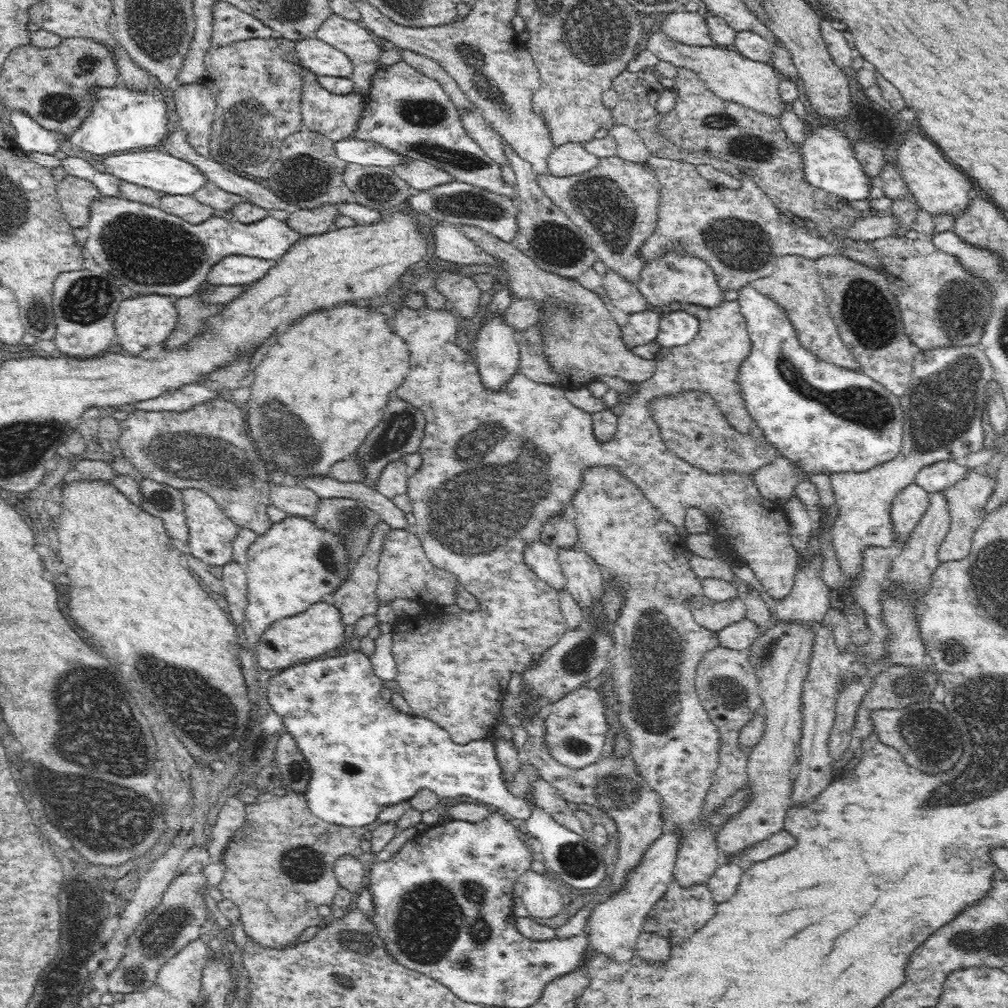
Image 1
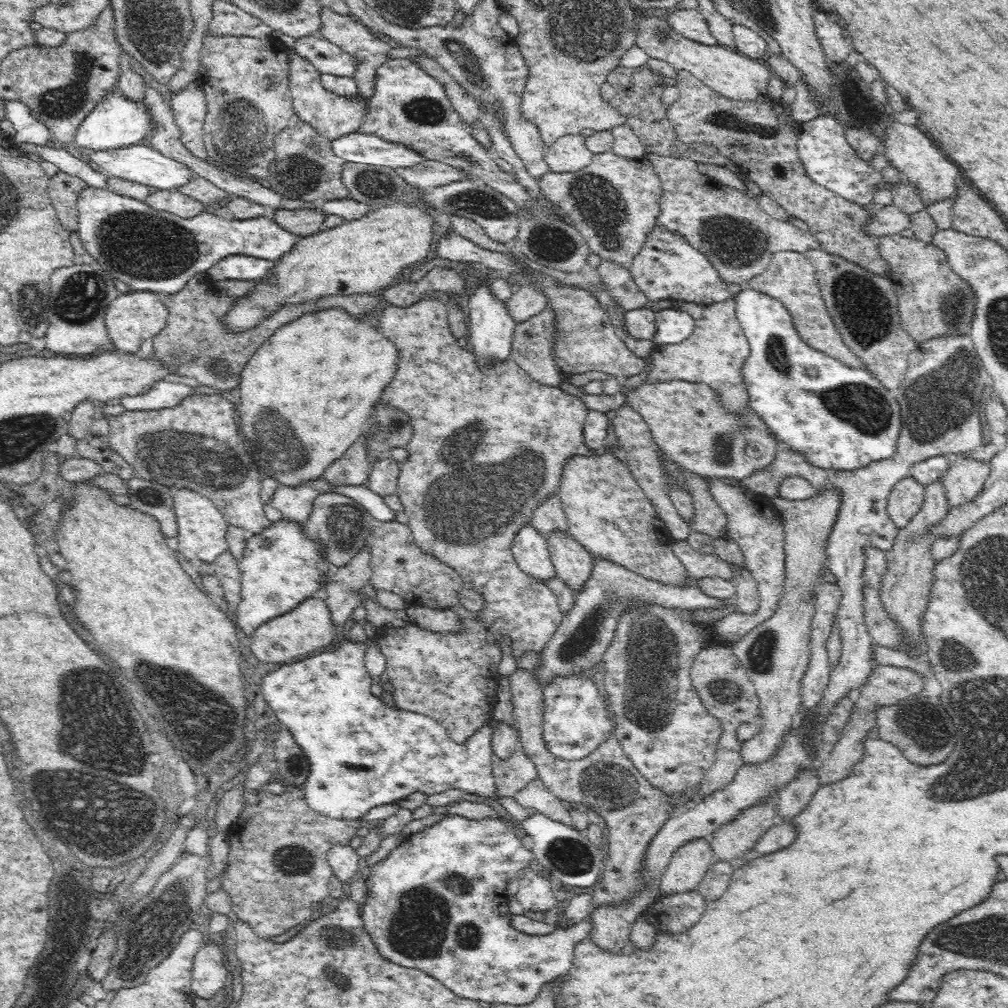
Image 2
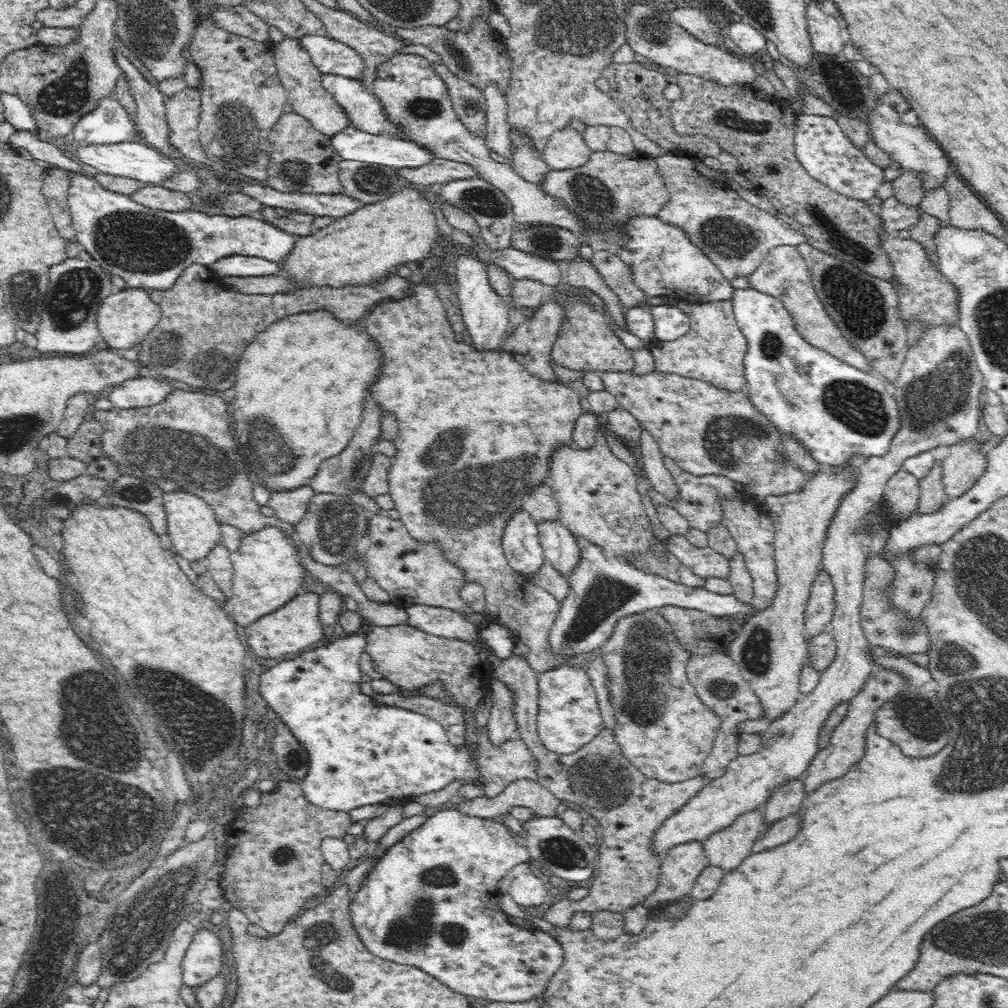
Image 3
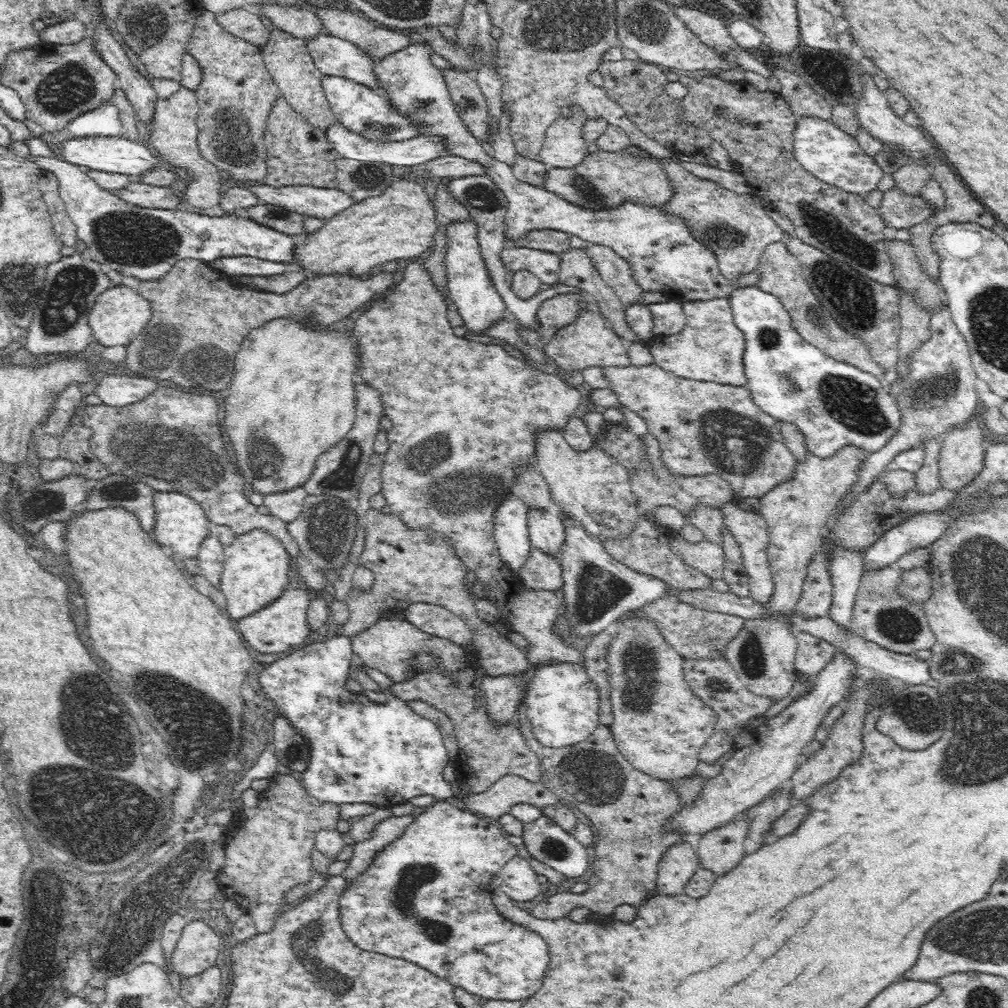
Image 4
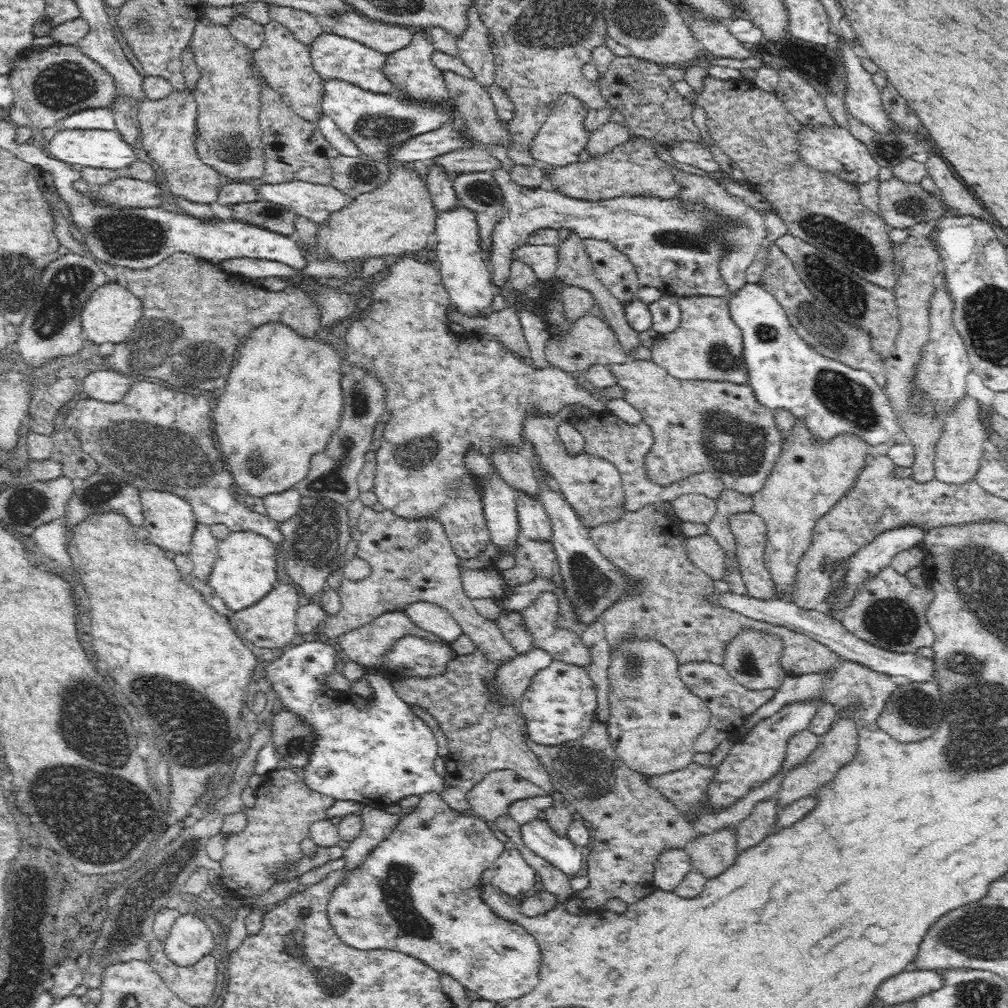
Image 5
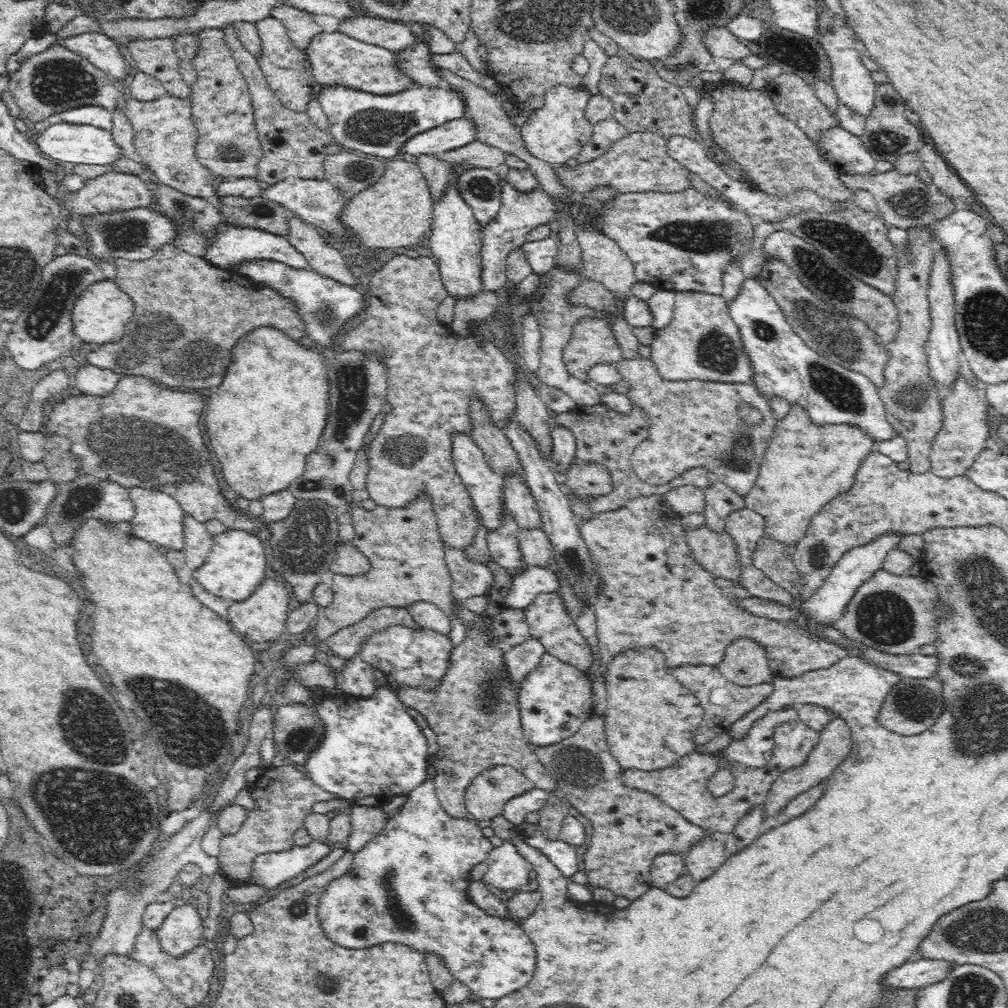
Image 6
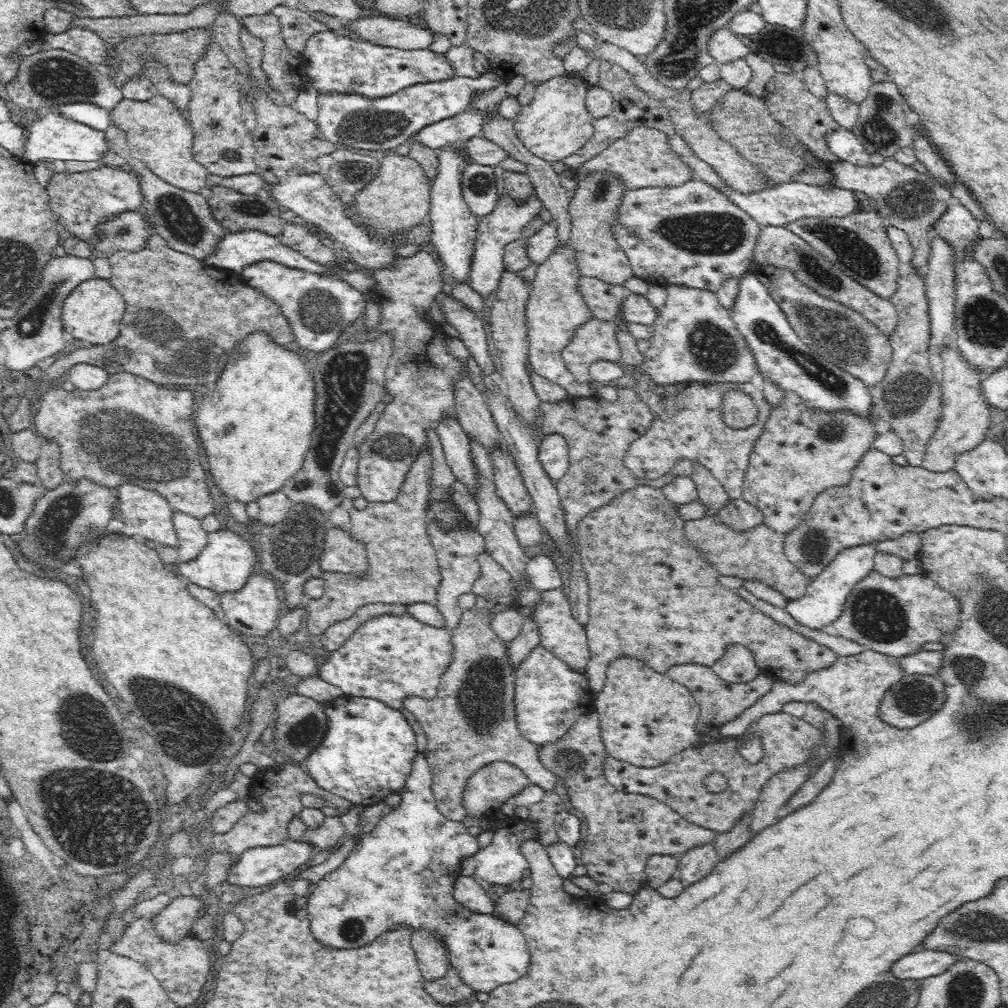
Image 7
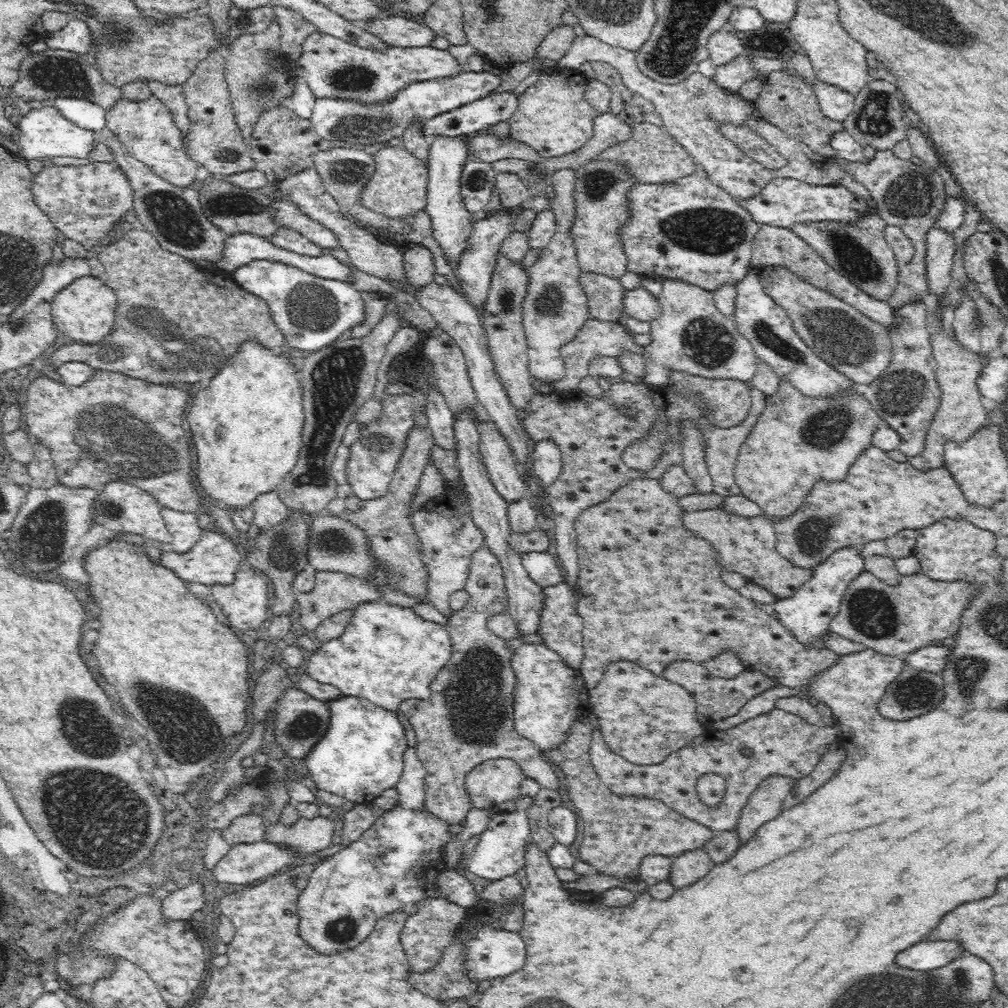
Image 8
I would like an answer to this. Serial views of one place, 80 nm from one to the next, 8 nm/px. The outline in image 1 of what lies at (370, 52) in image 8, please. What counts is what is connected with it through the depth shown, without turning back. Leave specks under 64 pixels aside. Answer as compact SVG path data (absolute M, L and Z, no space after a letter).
M314 35L297 41L296 50L301 68L307 68L318 77L349 78L352 75L353 65L348 55Z

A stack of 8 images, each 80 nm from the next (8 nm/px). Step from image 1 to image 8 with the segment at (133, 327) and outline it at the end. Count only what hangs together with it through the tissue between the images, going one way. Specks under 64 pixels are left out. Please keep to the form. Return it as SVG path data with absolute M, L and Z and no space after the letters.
M90 275L77 278L56 294L51 304L51 316L57 332L70 336L80 343L90 344L100 342L100 339L109 333L116 305L115 291L100 278Z

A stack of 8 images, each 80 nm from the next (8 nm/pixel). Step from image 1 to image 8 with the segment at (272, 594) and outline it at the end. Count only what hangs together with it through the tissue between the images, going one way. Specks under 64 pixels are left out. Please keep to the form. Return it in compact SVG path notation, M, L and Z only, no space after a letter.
M216 528L204 530L204 532L201 535L202 538L200 538L200 542L198 542L198 544L196 544L196 546L194 546L194 548L192 548L192 550L190 550L188 554L176 554L175 552L164 552L164 556L160 558L161 565L168 567L170 570L174 571L182 580L186 580L186 583L198 583L206 586L214 586L216 583L218 583L218 585L228 585L230 582L234 582L235 574L240 570L241 564L243 562L246 562L246 560L248 559L248 556L246 556L245 548L239 546L238 544L237 545L234 544L234 542L229 537L227 537L224 532L220 532Z

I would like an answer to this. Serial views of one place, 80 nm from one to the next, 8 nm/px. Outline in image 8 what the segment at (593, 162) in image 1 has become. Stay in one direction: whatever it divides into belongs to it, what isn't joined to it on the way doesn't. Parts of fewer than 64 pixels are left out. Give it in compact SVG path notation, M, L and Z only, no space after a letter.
M556 70L552 74L540 76L540 80L534 86L530 86L524 92L524 96L518 98L517 109L507 120L511 136L532 147L544 159L570 154L584 146L584 143L588 142L588 139L593 135L593 121L598 115L585 96L587 84L586 78L580 74L574 74L572 70Z

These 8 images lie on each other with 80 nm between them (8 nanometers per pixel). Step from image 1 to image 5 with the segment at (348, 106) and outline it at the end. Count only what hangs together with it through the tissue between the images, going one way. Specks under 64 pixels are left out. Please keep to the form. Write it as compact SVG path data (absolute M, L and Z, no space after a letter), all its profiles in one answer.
M276 20L270 21L264 27L263 45L253 52L266 84L272 87L281 100L297 115L308 121L319 122L326 115L323 108L323 80L313 69L309 45L300 42L293 34Z

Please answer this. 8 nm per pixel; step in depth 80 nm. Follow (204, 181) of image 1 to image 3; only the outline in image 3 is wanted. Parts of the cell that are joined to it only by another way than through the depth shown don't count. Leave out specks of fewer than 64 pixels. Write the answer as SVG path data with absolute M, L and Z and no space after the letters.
M137 139L123 143L80 146L76 150L76 156L78 156L80 162L98 168L98 172L102 172L102 174L133 178L150 185L163 186L164 181L171 179L181 170L171 158L162 155L156 148L138 142Z

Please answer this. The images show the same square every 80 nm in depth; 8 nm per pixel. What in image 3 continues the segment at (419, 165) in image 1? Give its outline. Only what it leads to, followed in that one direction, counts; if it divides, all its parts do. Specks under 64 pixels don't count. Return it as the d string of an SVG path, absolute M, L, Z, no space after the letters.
M433 157L430 162L416 168L399 168L398 174L408 182L429 186L434 184L446 184L462 179L474 179L477 177L472 165L458 161Z

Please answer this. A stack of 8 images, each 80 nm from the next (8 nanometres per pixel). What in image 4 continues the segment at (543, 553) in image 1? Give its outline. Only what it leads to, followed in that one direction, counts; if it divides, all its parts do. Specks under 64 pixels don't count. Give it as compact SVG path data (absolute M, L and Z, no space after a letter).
M516 495L507 497L495 514L496 546L501 559L514 571L526 564L534 550L527 514L528 509Z

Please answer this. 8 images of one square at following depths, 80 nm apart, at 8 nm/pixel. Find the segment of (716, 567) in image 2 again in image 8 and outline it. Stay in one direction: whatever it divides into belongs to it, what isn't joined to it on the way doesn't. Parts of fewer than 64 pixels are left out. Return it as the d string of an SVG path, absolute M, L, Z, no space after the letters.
M718 508L685 512L681 517L684 519L686 529L698 537L704 537L716 548L716 553L720 556L721 564L724 565L725 570L740 573L752 583L763 586L777 598L792 597L800 586L812 576L812 569L797 567L778 553L775 530L764 514L744 518Z

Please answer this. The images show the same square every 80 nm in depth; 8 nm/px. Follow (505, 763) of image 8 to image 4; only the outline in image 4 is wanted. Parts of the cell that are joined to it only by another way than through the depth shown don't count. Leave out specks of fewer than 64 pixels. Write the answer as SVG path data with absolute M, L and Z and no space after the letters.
M516 775L500 777L487 791L472 793L465 798L465 810L496 821L508 814L512 806L528 803L543 811L559 802L559 797L541 782L530 782Z

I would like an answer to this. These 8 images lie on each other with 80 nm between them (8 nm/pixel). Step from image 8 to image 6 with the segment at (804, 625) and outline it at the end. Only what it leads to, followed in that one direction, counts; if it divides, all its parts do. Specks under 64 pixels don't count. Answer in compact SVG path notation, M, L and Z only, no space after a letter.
M886 533L865 546L852 548L832 567L828 576L824 578L824 584L816 590L815 595L812 595L808 601L802 602L798 607L803 610L803 614L809 620L819 622L819 624L833 624L844 614L844 610L856 594L858 587L862 586L877 570L883 568L886 556L892 550L898 550L902 539L908 535L910 534Z

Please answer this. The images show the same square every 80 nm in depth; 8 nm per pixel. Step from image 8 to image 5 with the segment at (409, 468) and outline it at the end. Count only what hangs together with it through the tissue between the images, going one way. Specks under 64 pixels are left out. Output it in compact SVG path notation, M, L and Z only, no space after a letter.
M365 508L359 517L359 530L362 533L357 542L357 556L370 565L371 574L361 581L342 581L337 590L341 598L341 609L337 615L325 618L323 633L326 636L339 637L372 622L385 612L402 611L407 604L431 602L451 612L464 634L492 663L503 665L520 654L513 649L497 623L478 614L472 598L466 596L461 579L460 558L448 542L447 534L444 534L443 523L434 516L405 519L388 510L378 512Z

